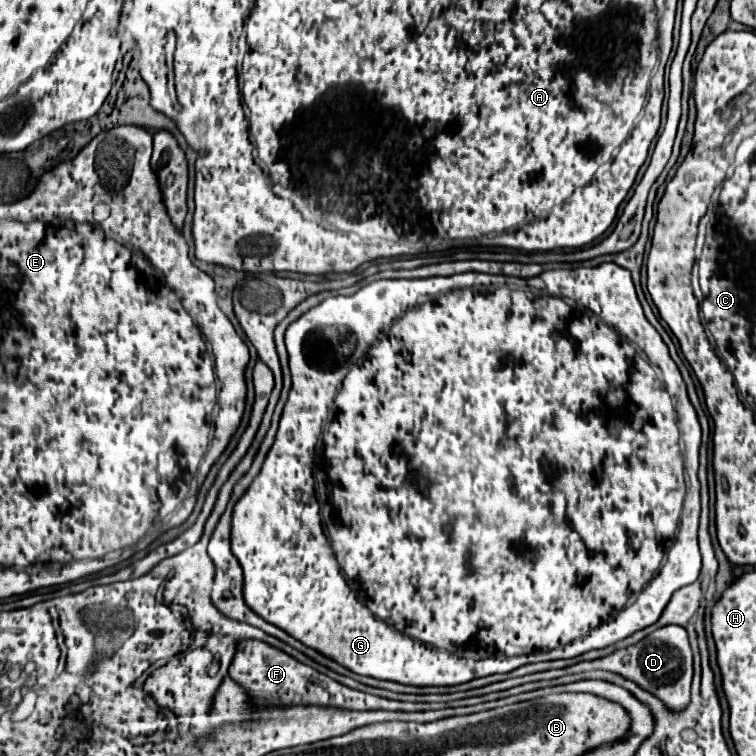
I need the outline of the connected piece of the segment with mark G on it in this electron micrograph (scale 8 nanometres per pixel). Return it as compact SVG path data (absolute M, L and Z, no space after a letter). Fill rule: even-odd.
M606 262L596 268L548 270L534 276L534 286L526 282L522 288L510 288L510 284L498 284L498 276L490 274L486 282L474 288L470 286L474 286L474 272L424 280L376 280L352 296L326 298L292 322L284 336L292 388L280 416L274 444L262 462L262 470L234 504L230 548L244 570L246 604L266 622L286 630L324 656L338 660L338 664L354 674L412 686L454 686L498 672L512 672L530 662L576 658L588 650L606 648L654 624L672 594L700 576L700 422L668 346L642 312L630 272L614 262ZM598 316L602 316L606 324L618 328L618 332L602 324ZM320 428L326 460L314 460ZM660 428L676 428L668 430L668 434L676 438L674 446L662 442L664 430ZM312 460L320 462L320 468L314 464L314 472L326 468L328 462L330 476L318 476L322 482L322 500L316 500L314 494Z

